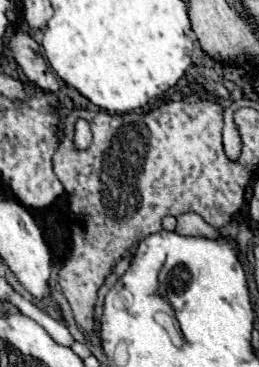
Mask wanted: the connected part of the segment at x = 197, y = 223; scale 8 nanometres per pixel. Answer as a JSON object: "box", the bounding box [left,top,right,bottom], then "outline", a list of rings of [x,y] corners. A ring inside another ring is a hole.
{"box":[176,213,220,237],"outline":[[[182,213],[176,217],[176,233],[180,235],[202,235],[202,237],[220,237],[220,233],[210,227],[198,213]]]}

